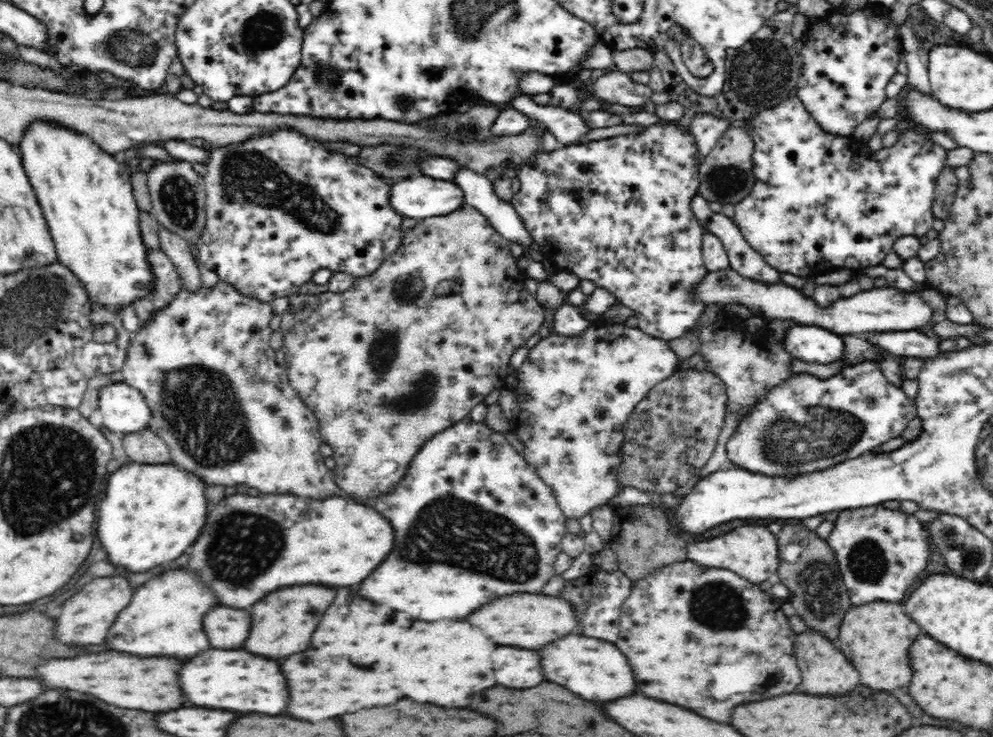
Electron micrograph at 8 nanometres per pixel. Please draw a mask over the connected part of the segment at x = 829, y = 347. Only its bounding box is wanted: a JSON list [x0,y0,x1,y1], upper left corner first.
[783,325,844,364]

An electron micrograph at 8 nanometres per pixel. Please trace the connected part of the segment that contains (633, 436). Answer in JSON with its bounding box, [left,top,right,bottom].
[616,368,728,494]

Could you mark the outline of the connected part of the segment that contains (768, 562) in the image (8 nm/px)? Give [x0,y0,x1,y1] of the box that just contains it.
[687,526,778,584]

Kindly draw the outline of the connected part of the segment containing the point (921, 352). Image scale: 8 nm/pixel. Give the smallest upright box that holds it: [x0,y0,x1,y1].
[862,330,942,359]

